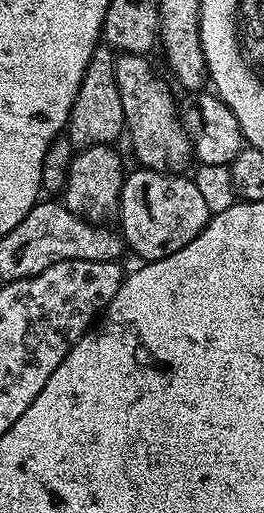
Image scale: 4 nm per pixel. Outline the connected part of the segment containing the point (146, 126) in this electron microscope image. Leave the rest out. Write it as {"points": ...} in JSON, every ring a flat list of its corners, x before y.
{"points":[[129,53,119,54,114,60,116,85,124,105,125,130,128,139,130,135,130,147,145,170,182,173,192,163,190,139,182,127,179,108,174,108,174,99,165,81,158,79,148,60,146,55]]}

